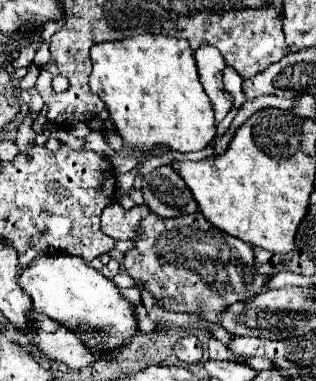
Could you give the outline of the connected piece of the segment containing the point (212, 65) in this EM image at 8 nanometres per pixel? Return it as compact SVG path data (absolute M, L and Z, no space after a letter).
M201 44L195 50L195 60L197 60L201 84L215 110L215 122L219 124L231 110L231 98L225 92L222 82L223 70L226 67L225 60L220 52L217 52L217 48L213 48L211 44Z

